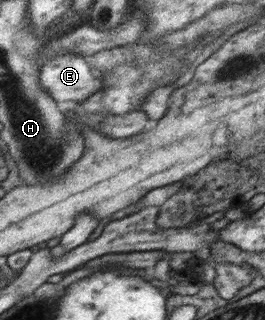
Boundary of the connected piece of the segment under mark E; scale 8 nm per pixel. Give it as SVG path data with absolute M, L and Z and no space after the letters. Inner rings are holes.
M63 53L51 57L39 69L37 80L41 90L54 101L69 100L80 104L101 87L86 59L79 55Z

